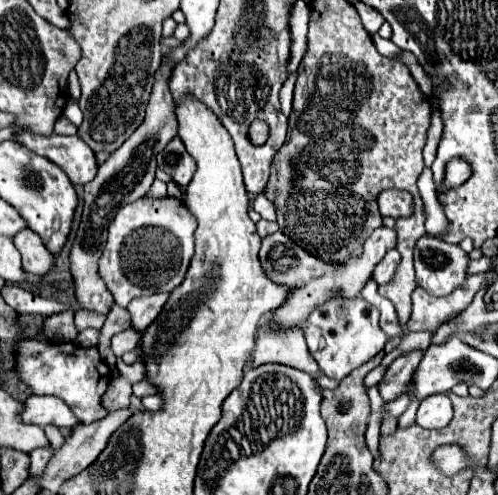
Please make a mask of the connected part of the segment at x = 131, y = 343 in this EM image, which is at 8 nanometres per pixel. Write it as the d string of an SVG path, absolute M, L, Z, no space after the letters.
M129 328L129 330L113 336L113 340L111 340L111 350L113 350L113 354L119 358L121 354L125 354L125 352L129 352L129 350L135 350L137 344L141 342L141 338L143 338L143 332L141 332L141 330Z

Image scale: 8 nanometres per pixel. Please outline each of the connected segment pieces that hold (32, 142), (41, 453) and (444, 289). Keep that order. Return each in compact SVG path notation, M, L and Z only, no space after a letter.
M21 130L17 132L15 142L27 146L31 152L57 164L69 176L71 184L87 184L95 178L95 154L77 136L39 136L29 130Z
M33 450L33 454L29 454L29 456L31 456L31 476L45 470L45 466L49 462L49 452L47 450Z
M423 236L417 240L415 244L415 274L417 274L417 284L421 288L425 288L427 292L431 292L433 296L445 296L449 292L453 292L457 286L461 286L461 282L465 282L467 274L467 254L457 246L457 244L447 244L441 242L439 238L431 238L431 236Z

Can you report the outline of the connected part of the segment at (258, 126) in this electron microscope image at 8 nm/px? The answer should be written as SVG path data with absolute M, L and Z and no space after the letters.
M253 120L249 130L247 130L247 138L253 146L261 146L267 142L269 138L269 126L263 120Z

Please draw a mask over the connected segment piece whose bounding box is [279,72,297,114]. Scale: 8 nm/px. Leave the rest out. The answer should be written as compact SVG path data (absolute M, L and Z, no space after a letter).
M293 72L289 78L287 78L287 82L285 82L285 86L281 88L281 106L283 106L283 112L285 114L289 114L291 112L291 100L293 100L293 88L295 88L295 78L297 78L297 72Z

